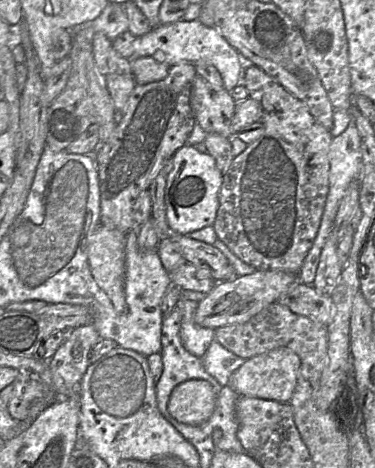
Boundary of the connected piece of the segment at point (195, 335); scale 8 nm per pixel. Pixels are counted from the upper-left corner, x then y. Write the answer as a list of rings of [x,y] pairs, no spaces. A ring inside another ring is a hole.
[[[180,299],[177,307],[182,312],[180,335],[184,347],[193,355],[202,358],[215,339],[215,330],[199,326],[195,322],[195,313],[199,302]]]

